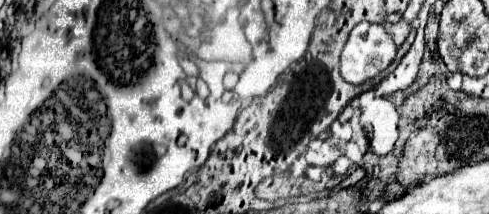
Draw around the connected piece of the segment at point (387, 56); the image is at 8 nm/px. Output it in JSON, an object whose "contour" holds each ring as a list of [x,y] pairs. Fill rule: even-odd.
{"contour":[[[362,21],[352,31],[342,49],[340,75],[352,85],[360,85],[382,73],[396,57],[396,45],[382,25]]]}

